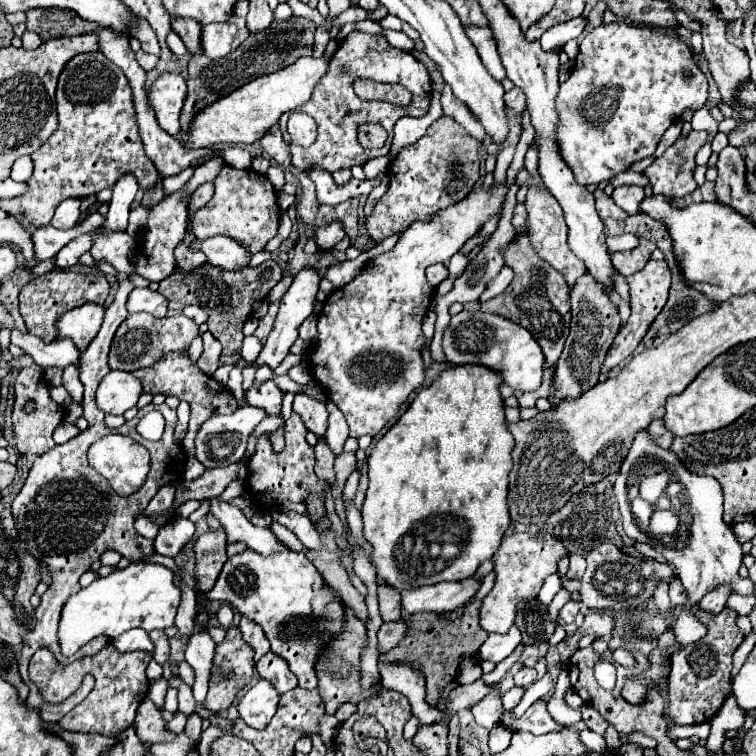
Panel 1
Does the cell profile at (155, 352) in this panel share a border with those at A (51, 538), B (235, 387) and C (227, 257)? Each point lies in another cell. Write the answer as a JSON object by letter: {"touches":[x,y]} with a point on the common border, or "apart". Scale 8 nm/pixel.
{"A":{"touches":[112,341]},"B":"apart","C":"apart"}

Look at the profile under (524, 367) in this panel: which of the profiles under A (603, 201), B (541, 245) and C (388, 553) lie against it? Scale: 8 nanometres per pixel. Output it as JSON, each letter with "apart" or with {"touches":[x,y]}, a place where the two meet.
{"A":"apart","B":"apart","C":{"touches":[481,365]}}

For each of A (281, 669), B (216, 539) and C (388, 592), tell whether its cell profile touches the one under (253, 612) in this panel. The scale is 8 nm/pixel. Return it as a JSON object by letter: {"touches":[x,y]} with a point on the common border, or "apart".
{"A":{"touches":[287,663]},"B":{"touches":[218,575]},"C":"apart"}

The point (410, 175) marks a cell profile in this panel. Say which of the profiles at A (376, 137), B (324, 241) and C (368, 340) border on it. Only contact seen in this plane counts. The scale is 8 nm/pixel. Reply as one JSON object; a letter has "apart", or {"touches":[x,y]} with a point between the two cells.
{"A":"apart","B":"apart","C":{"touches":[437,212]}}

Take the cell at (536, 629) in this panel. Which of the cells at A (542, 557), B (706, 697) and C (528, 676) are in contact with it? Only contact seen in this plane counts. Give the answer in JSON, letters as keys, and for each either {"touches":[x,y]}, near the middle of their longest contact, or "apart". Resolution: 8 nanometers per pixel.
{"A":{"touches":[519,605]},"B":"apart","C":"apart"}

